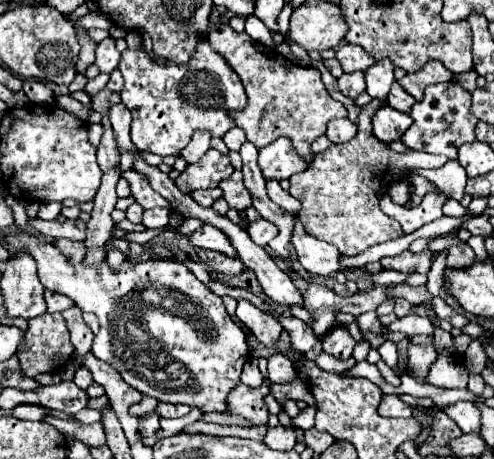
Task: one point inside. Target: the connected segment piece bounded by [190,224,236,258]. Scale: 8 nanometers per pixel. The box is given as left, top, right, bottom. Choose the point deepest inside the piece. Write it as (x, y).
(209, 237)

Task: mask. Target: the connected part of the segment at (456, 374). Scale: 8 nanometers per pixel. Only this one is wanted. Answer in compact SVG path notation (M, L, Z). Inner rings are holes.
M438 356L438 364L430 368L428 384L440 388L466 388L468 370L454 362L450 356Z

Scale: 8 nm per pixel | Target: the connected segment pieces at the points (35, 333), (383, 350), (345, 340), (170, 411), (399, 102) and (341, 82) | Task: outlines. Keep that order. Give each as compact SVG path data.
M42 314L32 320L28 320L28 330L26 330L26 340L20 346L20 352L16 354L20 360L20 368L26 376L34 378L42 372L60 372L68 360L72 358L74 346L70 342L70 332L66 328L66 320L62 314Z
M386 340L380 347L379 353L381 355L382 360L389 365L395 374L399 377L402 376L402 372L398 365L399 355L397 352L396 344L390 340Z
M336 326L336 328L332 328L332 330L328 332L328 336L322 340L322 350L324 350L326 354L338 358L338 360L348 360L348 358L352 356L354 344L356 344L356 342L354 342L352 336L348 334L348 330Z
M158 402L158 408L156 408L156 414L162 416L162 418L180 418L180 416L186 416L188 412L190 412L190 408L184 406L184 404Z
M398 82L392 84L392 90L390 90L386 100L388 100L388 106L392 106L392 108L396 108L400 112L410 112L410 108L416 102L408 92L404 92L404 88Z
M352 72L352 74L342 74L338 78L338 88L342 94L350 96L350 98L358 98L364 90L366 90L366 82L364 82L364 72Z

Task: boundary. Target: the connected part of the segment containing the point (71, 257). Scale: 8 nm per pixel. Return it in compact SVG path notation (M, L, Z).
M56 238L54 246L68 258L70 264L80 264L84 258L84 242L72 242L68 238Z

